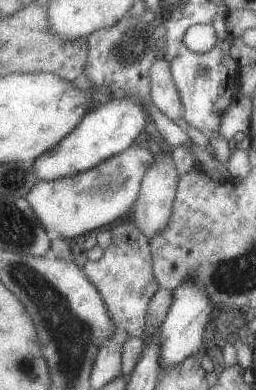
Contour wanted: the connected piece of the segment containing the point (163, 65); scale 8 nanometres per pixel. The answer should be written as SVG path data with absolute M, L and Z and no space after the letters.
M163 56L152 67L154 103L174 121L185 117L185 103L172 71L172 63Z

